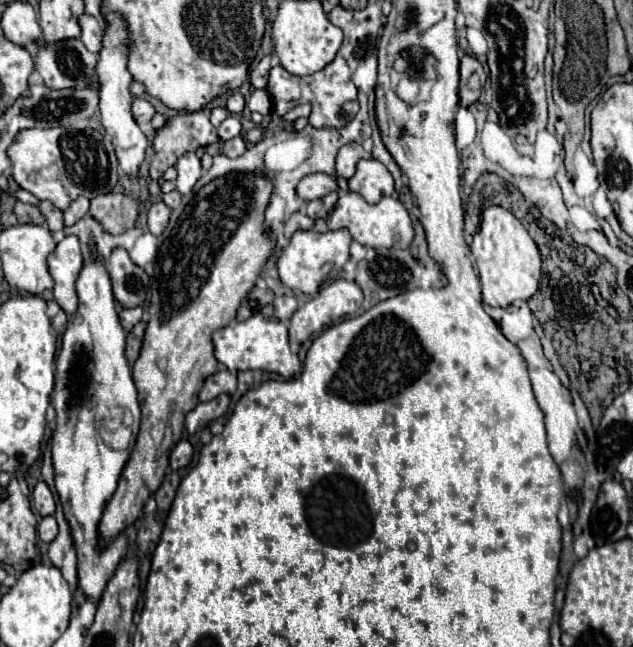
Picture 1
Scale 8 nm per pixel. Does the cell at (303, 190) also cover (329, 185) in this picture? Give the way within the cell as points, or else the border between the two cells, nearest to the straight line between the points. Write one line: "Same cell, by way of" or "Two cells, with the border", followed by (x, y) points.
Same cell, by way of (309, 181)

